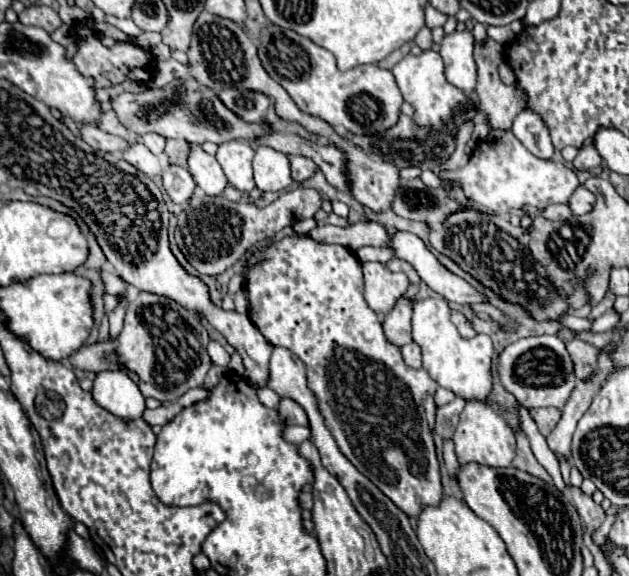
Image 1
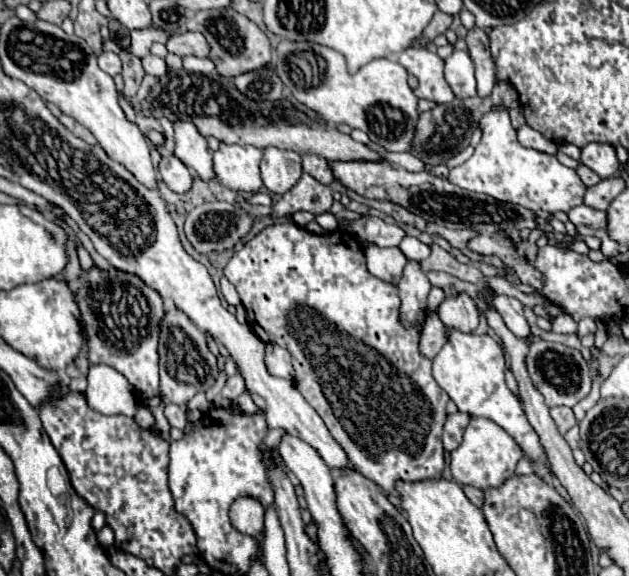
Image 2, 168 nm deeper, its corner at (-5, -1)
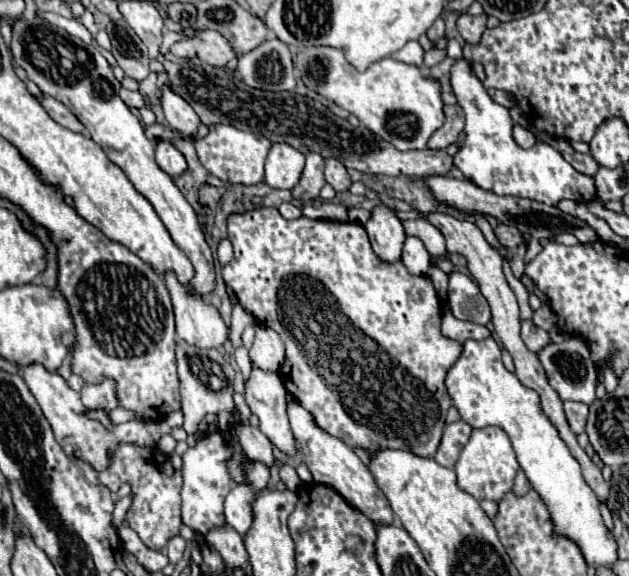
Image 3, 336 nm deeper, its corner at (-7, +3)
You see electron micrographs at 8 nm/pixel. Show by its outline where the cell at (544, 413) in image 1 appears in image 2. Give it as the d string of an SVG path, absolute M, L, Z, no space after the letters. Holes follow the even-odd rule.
M551 407L551 417L557 423L561 435L565 435L575 425L575 415L569 407Z

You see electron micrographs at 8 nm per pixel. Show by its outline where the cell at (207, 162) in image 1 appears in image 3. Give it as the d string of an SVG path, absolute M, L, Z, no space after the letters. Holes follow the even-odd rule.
M165 83L161 87L161 107L163 107L163 113L165 113L165 119L167 123L177 129L179 133L183 135L189 135L193 137L197 127L199 127L199 117L195 115L193 107L179 95L175 95L175 91L171 89L169 83Z

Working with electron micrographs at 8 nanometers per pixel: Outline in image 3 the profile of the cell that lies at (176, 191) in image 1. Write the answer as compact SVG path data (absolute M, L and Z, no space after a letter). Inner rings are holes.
M157 141L155 143L155 159L157 159L157 165L165 173L169 173L171 177L177 177L177 175L181 175L187 169L185 157L169 141Z

